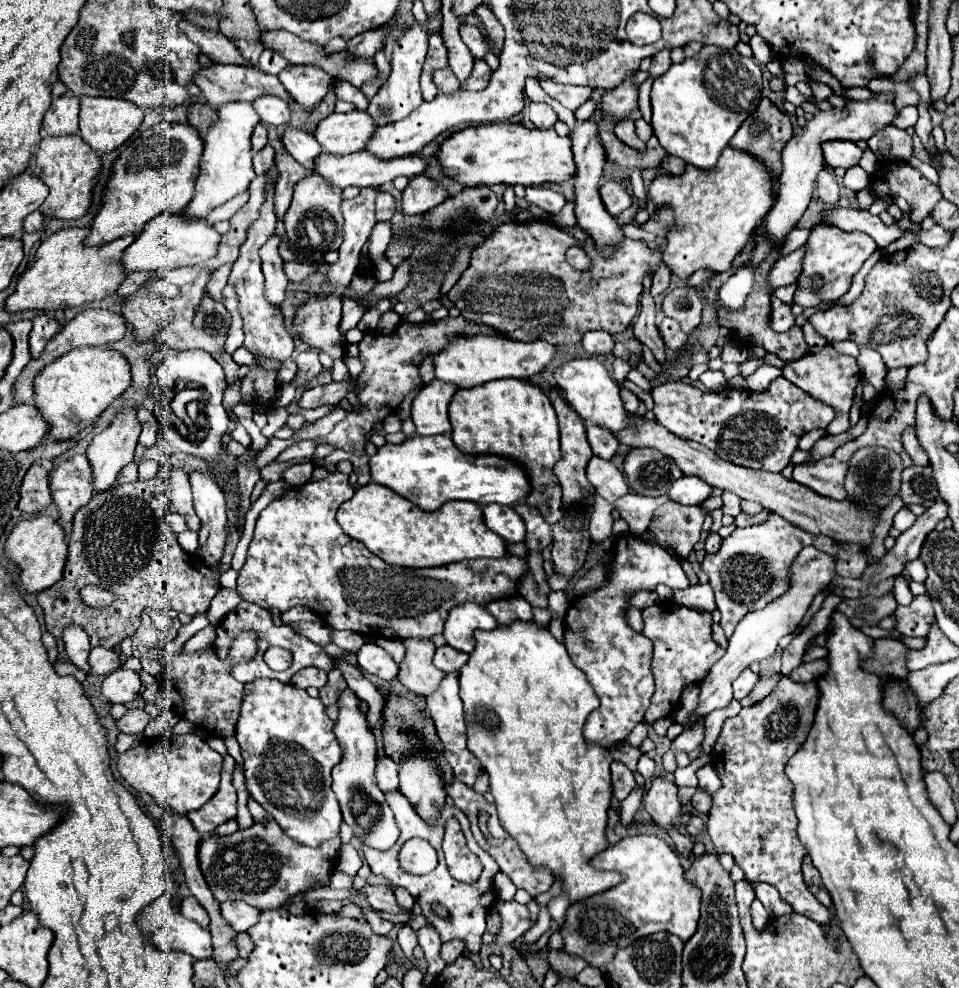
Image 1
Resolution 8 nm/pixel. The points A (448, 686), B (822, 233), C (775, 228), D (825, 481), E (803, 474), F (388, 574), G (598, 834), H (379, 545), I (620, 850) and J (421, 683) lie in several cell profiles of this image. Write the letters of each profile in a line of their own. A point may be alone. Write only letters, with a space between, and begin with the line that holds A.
A
B
C
D E
F
G
H
I
J

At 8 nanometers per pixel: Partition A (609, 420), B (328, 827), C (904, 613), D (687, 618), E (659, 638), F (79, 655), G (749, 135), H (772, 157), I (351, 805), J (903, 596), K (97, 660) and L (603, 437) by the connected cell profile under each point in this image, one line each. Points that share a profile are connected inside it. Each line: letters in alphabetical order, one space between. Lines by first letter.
A
B
C
D E
F
G H
I
J
K
L

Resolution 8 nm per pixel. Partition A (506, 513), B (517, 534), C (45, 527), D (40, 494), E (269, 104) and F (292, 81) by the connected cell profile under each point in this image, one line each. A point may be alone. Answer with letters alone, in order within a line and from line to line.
A B
C
D
E
F

